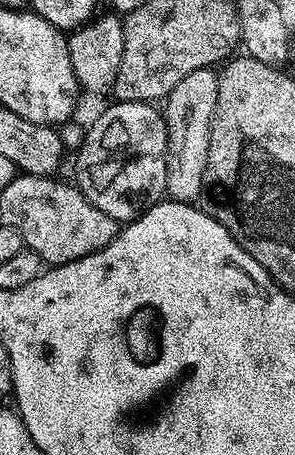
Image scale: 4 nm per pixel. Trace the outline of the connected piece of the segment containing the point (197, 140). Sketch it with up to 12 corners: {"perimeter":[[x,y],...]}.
{"perimeter":[[218,72],[187,73],[163,100],[165,193],[202,198]]}

